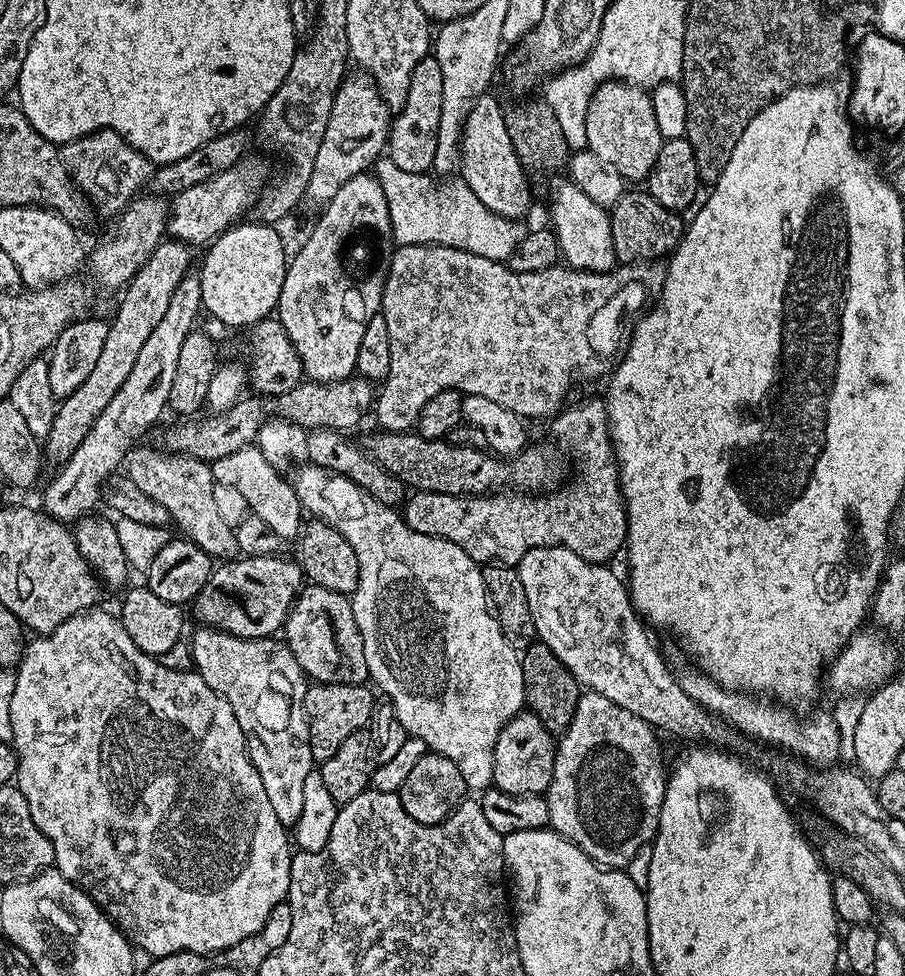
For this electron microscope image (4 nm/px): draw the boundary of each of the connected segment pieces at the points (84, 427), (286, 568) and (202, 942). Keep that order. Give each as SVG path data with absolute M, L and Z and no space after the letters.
M165 238L150 254L150 258L141 268L133 274L123 289L124 297L116 308L116 317L108 324L106 342L102 345L102 355L98 357L98 363L94 370L74 394L63 397L56 409L56 417L48 435L42 444L42 452L55 466L62 466L78 450L78 446L86 438L86 434L94 426L98 414L106 410L106 405L114 394L118 394L118 386L126 382L130 370L142 350L146 338L158 326L158 322L166 315L166 309L170 306L170 298L174 298L174 290L178 290L178 284L182 278L189 275L192 264L193 249L181 240Z
M277 554L266 557L241 555L229 559L221 566L213 567L212 577L206 586L196 595L194 609L199 623L204 626L219 628L221 632L229 632L231 636L247 640L267 640L275 637L283 629L289 610L300 595L300 589L305 587L306 577L303 568L295 559L283 560L283 555Z
M85 610L71 616L66 622L62 622L62 626L58 626L52 632L37 635L35 639L36 641L33 644L31 641L25 647L24 658L15 669L14 698L10 698L10 726L12 727L10 743L16 749L16 756L20 759L15 783L26 798L26 806L30 806L30 818L34 818L34 826L38 826L38 830L42 830L42 834L46 834L46 838L50 838L50 842L54 846L54 858L56 859L54 867L56 871L61 872L70 883L77 884L82 891L91 896L93 902L104 911L104 915L128 937L129 941L139 951L148 953L149 957L152 958L166 954L178 954L179 952L199 952L201 954L216 952L216 954L223 954L230 946L238 946L238 942L242 942L242 938L250 938L250 934L258 934L258 930L262 930L262 926L266 926L266 918L270 918L274 906L285 903L288 899L290 866L292 865L294 848L290 843L290 836L284 824L278 822L278 814L274 814L274 809L270 807L270 797L266 795L266 786L262 786L262 778L258 774L254 762L248 756L248 747L244 741L242 726L238 726L238 718L234 718L234 710L230 710L230 702L226 702L226 698L222 698L217 692L210 690L210 686L206 686L206 682L200 677L199 672L168 669L160 664L157 657L144 653L135 645L133 639L130 638L130 634L123 628L122 620L115 615L112 617L108 612Z

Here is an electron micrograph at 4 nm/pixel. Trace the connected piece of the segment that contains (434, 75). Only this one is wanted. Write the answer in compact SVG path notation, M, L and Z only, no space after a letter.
M429 54L415 66L408 100L388 133L386 156L398 166L398 170L418 174L427 173L432 168L434 150L438 146L438 118L442 118L442 66L438 66L435 55Z

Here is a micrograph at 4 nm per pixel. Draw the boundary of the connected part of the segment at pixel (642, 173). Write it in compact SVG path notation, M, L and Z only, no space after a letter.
M621 80L600 84L590 98L590 110L586 110L586 138L587 151L618 170L628 182L647 181L654 162L658 162L658 150L662 150L665 142L654 116L651 95L641 85L624 84Z

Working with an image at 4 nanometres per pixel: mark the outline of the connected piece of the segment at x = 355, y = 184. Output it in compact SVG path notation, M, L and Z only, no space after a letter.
M365 174L350 178L330 202L323 205L320 221L316 224L316 229L308 236L308 241L300 248L300 253L296 257L291 257L284 273L282 290L280 291L280 303L278 305L278 319L290 334L290 342L294 344L294 350L298 352L298 358L304 367L304 375L308 380L319 380L327 382L330 380L345 380L346 377L356 372L356 363L358 362L358 346L362 346L362 334L366 334L366 326L370 318L374 318L380 312L380 303L382 302L382 293L384 292L384 283L388 277L388 267L392 261L394 251L394 241L392 238L392 227L390 226L389 210L386 206L386 194L382 194L382 186L377 182L375 175Z

